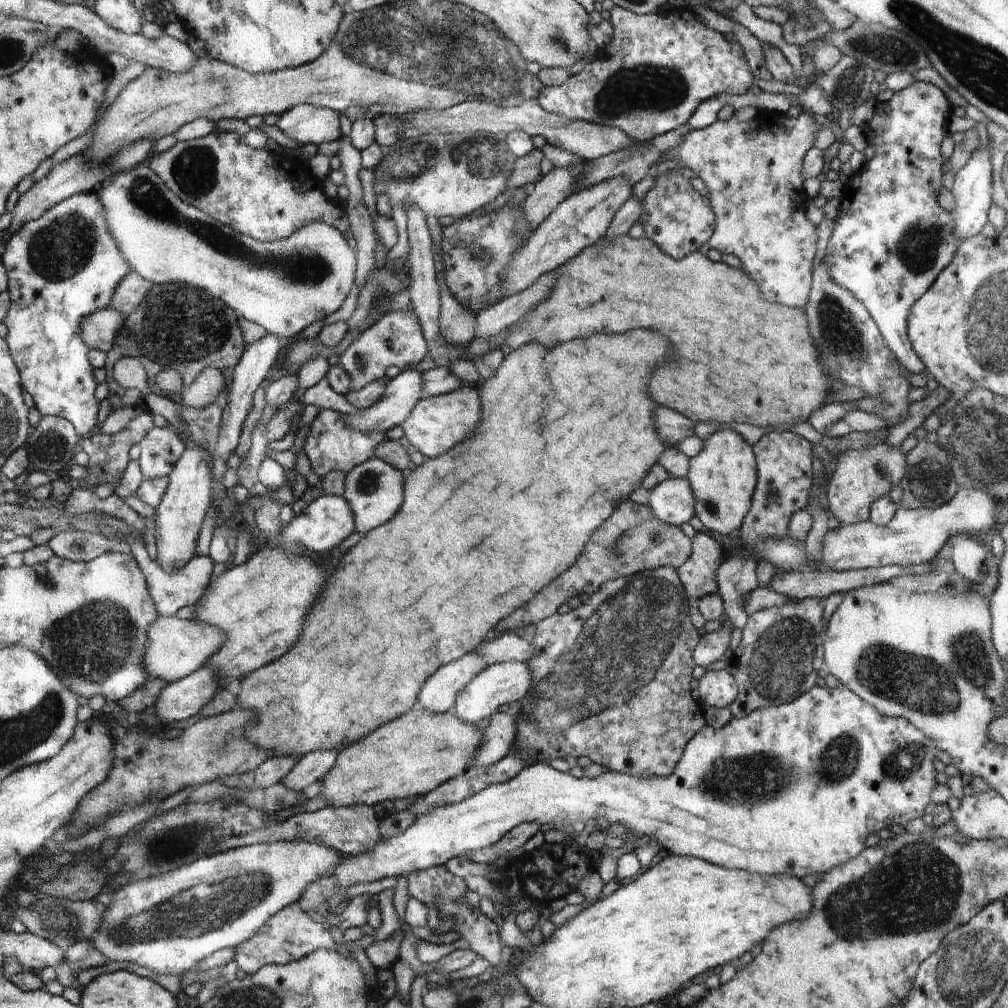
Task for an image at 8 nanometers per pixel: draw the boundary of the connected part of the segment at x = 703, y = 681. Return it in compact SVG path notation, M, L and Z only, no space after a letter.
M727 670L707 671L698 682L699 698L707 706L722 708L729 706L740 694L737 679Z

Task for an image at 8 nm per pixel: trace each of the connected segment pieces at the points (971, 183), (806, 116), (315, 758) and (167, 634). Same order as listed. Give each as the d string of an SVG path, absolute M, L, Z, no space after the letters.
M982 132L982 145L973 152L968 162L955 176L951 193L955 198L954 208L951 210L960 242L971 236L980 234L980 231L989 220L989 208L993 206L992 194L992 160L989 153L989 138Z
M759 110L758 116L748 122L740 121L733 116L726 121L716 120L703 129L692 129L675 149L666 154L670 160L682 160L692 172L696 173L696 176L702 178L706 185L704 194L709 197L713 211L716 213L716 230L713 232L713 238L709 242L711 248L715 248L722 254L734 254L734 256L737 256L742 262L742 270L745 273L749 273L750 278L760 284L762 296L766 296L766 300L774 300L774 302L780 302L780 304L786 304L786 306L802 306L804 308L806 302L809 302L808 294L811 294L810 288L813 288L812 264L814 264L814 258L816 258L816 252L818 252L816 250L818 236L816 236L816 228L806 220L806 198L808 196L806 196L802 185L800 168L802 168L804 156L814 147L813 142L817 126L814 115L809 111L802 110L797 118L791 118L787 113Z
M346 746L326 749L324 751L309 752L301 756L295 767L282 780L282 784L302 792L315 780L322 779L336 764L337 756Z
M160 617L148 630L148 647L145 652L145 669L150 678L158 677L167 683L185 679L193 672L208 664L210 658L225 645L226 633L218 627L212 626L200 619L180 619L174 617Z

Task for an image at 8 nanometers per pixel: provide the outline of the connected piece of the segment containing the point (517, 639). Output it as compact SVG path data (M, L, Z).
M504 633L490 638L490 642L480 644L477 651L489 664L516 661L527 663L533 657L533 646L522 636L514 633Z

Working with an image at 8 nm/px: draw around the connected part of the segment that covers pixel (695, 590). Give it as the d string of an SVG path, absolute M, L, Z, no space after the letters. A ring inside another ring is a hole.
M708 532L696 533L691 540L693 554L684 566L677 568L676 571L680 574L687 596L693 603L701 596L717 592L717 572L718 564L722 560L722 550L720 543Z

